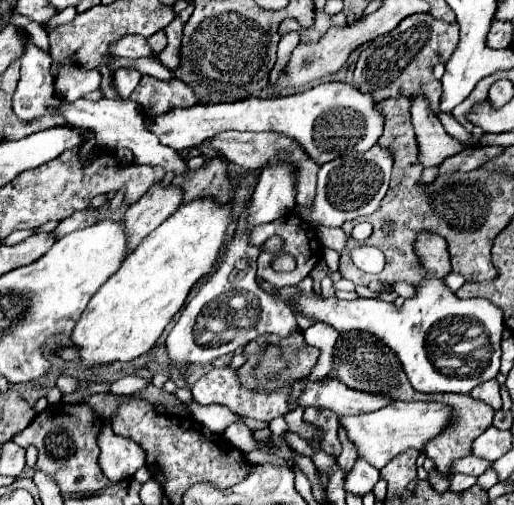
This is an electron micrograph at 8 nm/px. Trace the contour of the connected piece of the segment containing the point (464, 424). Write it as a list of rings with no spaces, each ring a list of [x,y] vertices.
[[[441,393],[441,395],[433,395],[437,401],[447,401],[449,405],[455,405],[455,409],[459,409],[459,413],[463,413],[463,417],[459,417],[459,421],[455,421],[455,425],[451,425],[451,429],[447,429],[447,433],[435,437],[435,441],[431,441],[431,445],[425,447],[427,451],[427,457],[431,457],[435,461],[435,467],[439,469],[439,473],[443,473],[445,477],[451,473],[451,463],[461,459],[461,457],[467,457],[471,455],[471,445],[473,441],[493,425],[493,409],[491,405],[483,403],[483,401],[477,401],[469,395],[447,395],[447,393]]]

